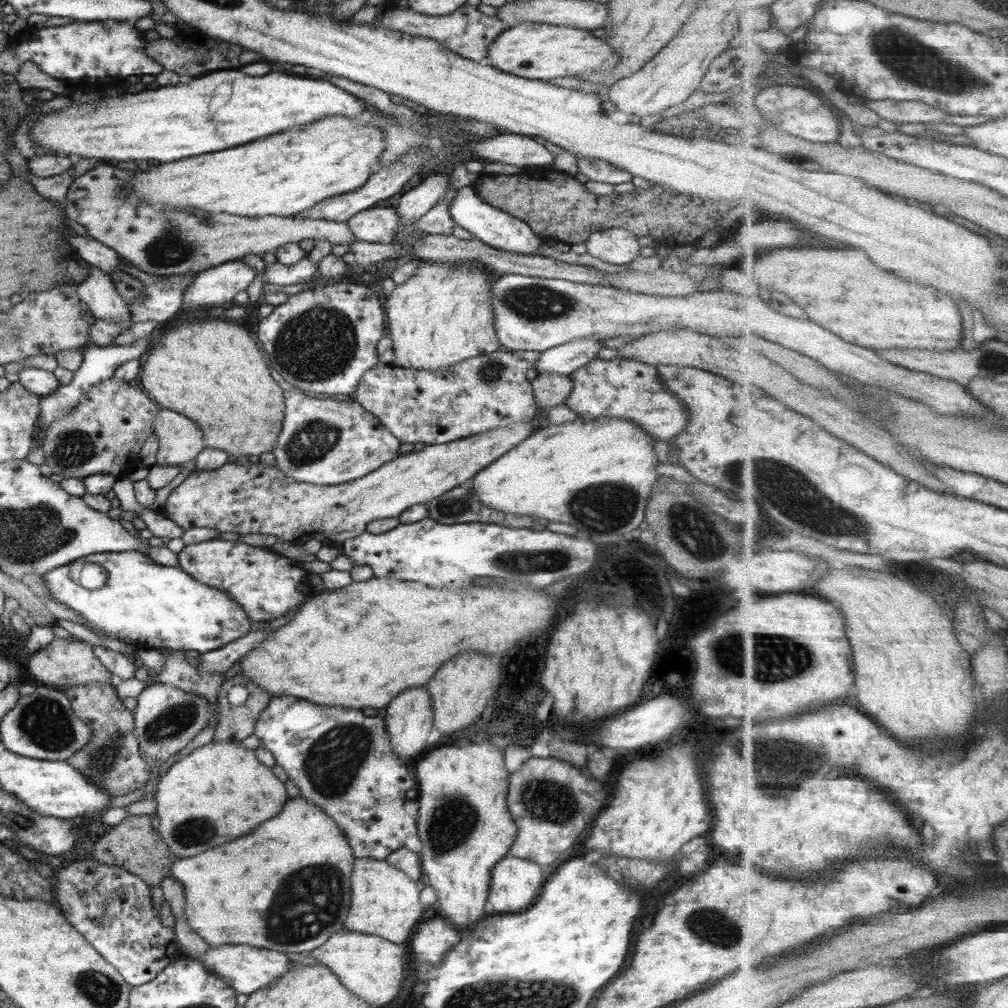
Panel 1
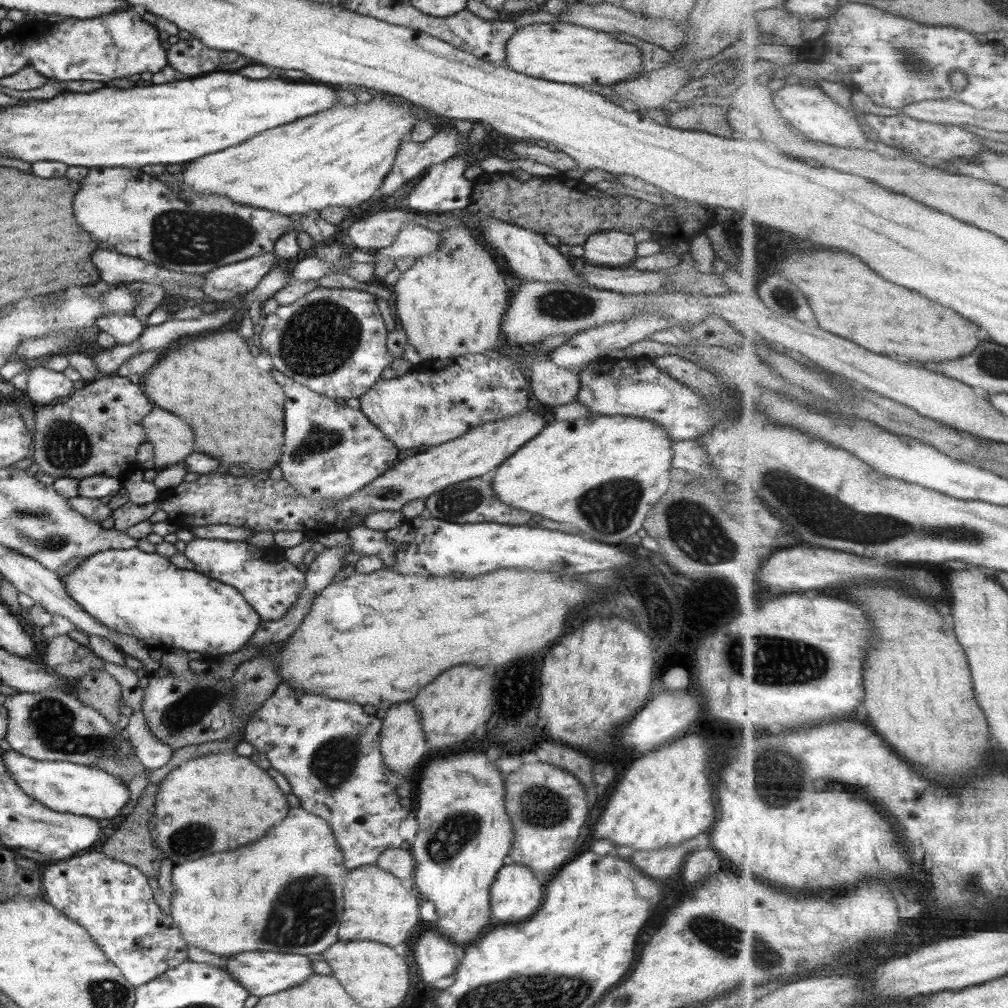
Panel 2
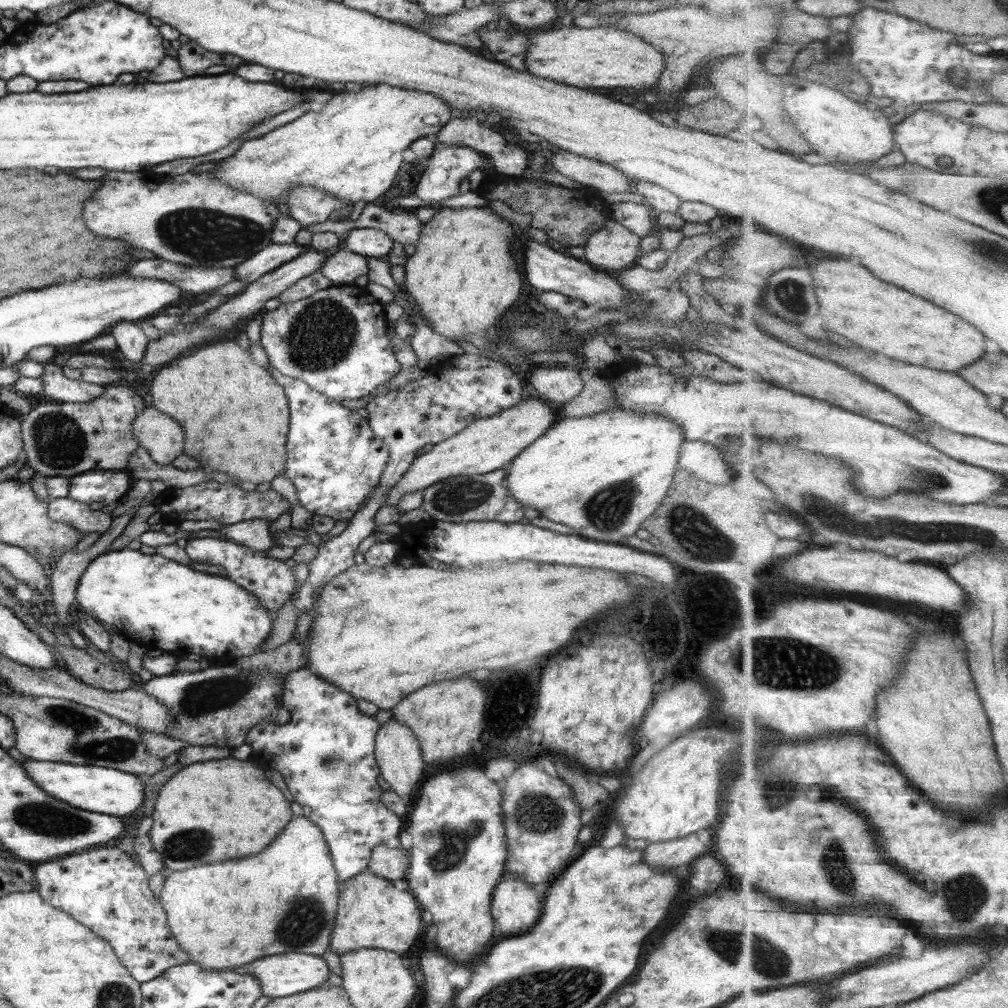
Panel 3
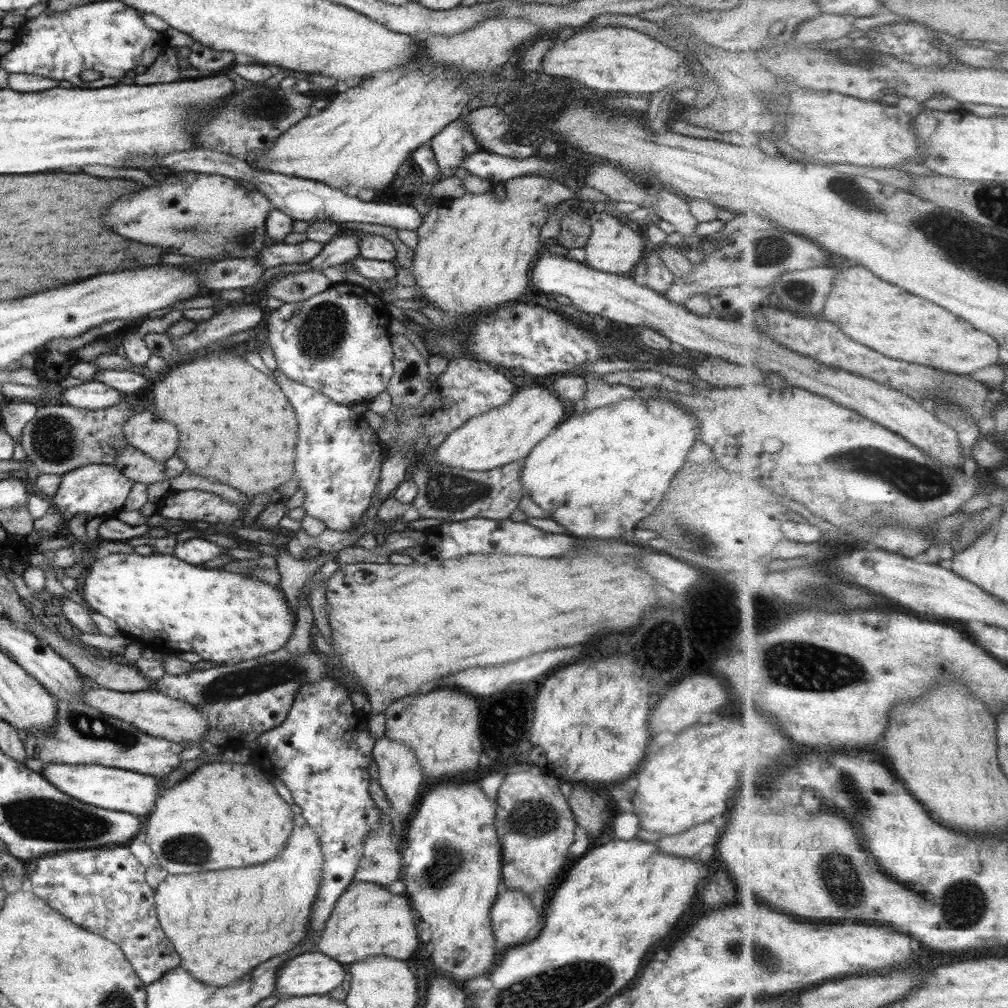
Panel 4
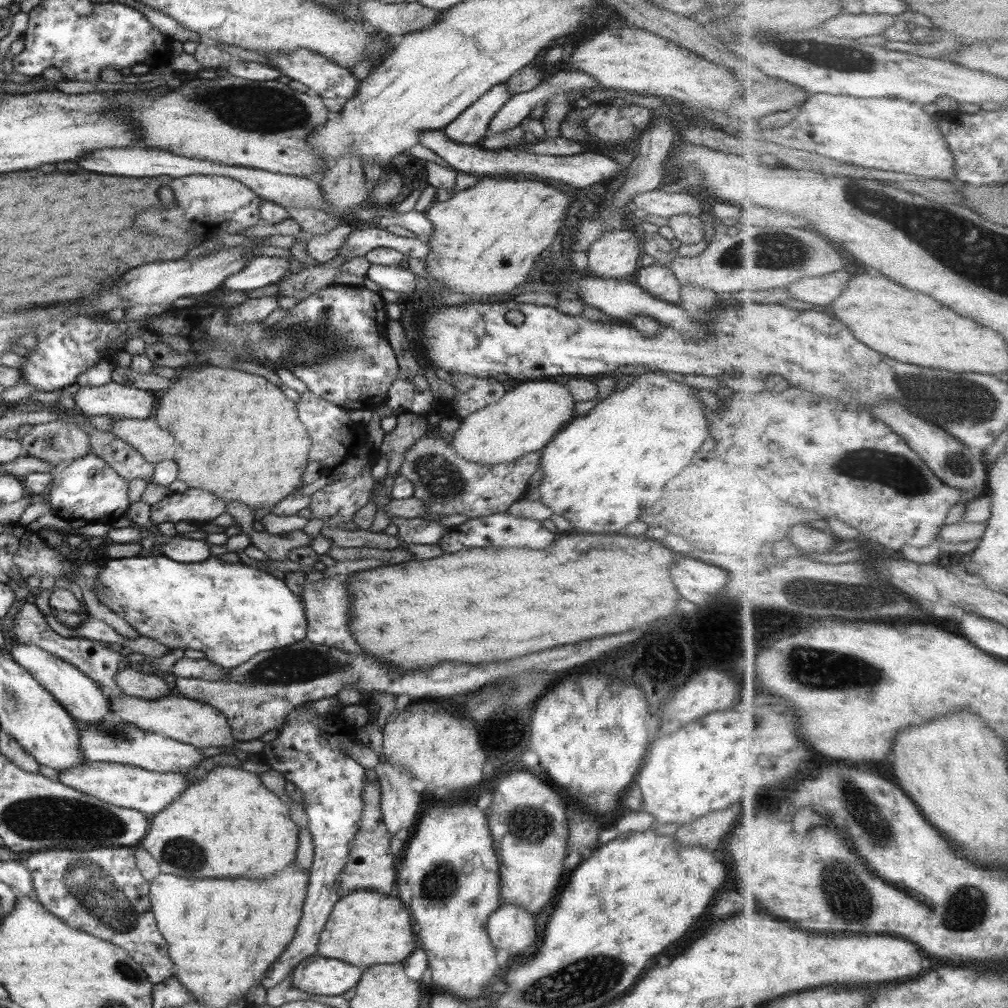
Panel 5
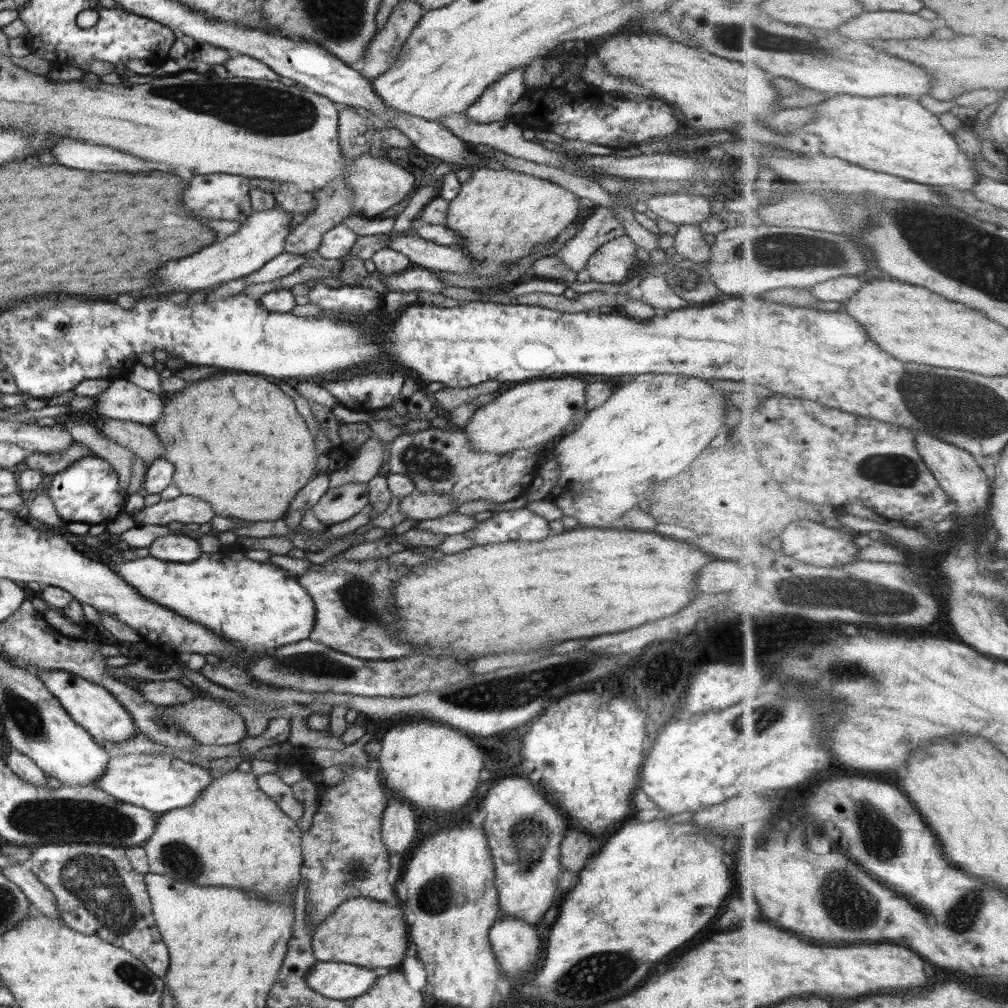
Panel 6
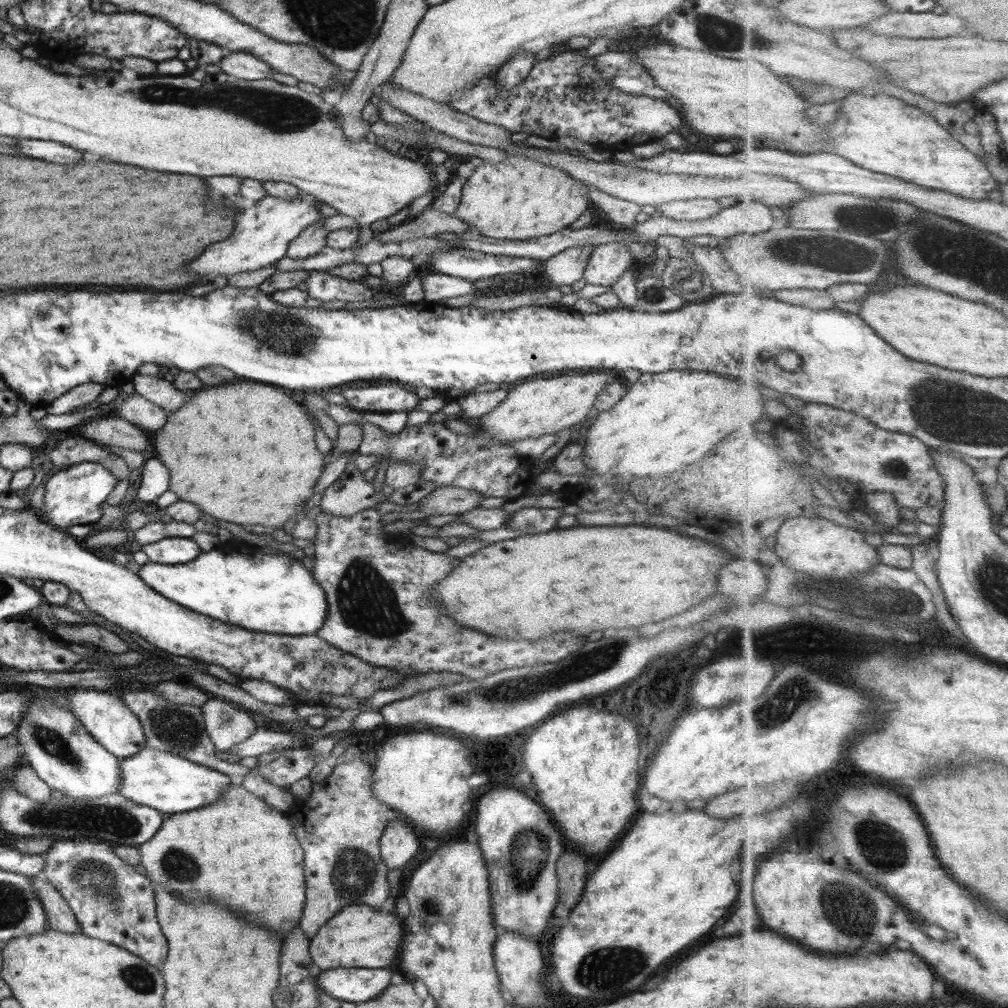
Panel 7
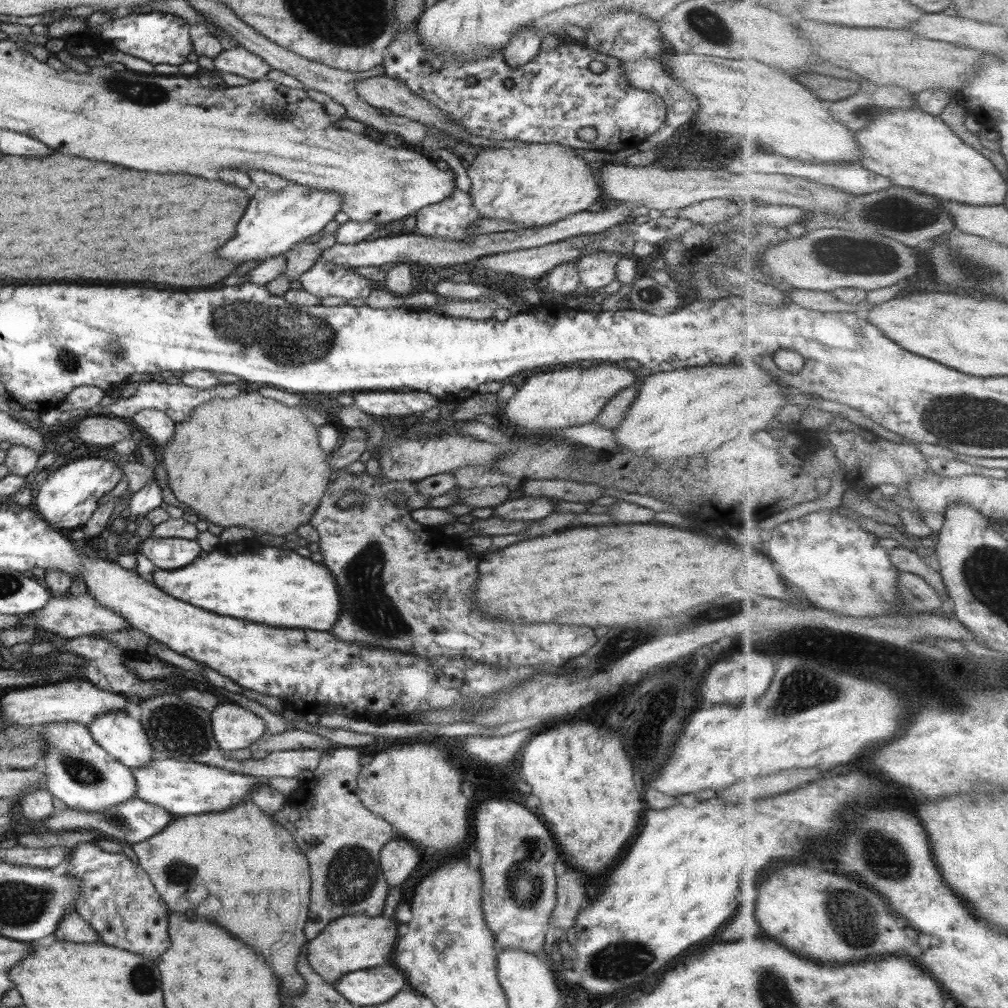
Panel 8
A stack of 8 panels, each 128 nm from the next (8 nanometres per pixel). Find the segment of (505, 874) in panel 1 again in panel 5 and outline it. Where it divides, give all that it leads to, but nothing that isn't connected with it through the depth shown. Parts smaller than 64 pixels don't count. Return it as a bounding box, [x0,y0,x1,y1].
[487,903,538,963]

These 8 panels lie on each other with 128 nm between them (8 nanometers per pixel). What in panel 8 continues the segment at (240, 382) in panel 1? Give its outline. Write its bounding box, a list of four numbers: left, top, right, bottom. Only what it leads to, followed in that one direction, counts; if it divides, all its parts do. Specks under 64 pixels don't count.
[157,392,332,536]

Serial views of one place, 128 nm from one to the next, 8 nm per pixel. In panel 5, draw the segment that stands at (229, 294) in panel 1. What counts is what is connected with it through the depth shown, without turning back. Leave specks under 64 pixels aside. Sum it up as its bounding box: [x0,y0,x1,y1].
[307,224,353,263]

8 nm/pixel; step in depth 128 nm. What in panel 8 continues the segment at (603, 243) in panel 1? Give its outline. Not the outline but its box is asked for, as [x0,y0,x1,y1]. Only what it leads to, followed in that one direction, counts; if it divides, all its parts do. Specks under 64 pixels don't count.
[577,252,624,291]

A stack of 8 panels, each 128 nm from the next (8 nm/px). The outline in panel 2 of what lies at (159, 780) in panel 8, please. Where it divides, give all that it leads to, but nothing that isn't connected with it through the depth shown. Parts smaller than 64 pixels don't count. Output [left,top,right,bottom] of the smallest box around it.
[2,749,130,821]

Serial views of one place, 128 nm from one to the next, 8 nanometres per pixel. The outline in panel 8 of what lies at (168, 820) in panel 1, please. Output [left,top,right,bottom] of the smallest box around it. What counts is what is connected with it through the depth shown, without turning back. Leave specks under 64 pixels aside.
[131,799,311,992]

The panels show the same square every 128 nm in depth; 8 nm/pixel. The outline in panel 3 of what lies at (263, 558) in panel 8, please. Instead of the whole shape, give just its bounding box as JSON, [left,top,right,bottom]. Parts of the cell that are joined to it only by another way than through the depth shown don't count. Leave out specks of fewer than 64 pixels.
[75,547,274,659]

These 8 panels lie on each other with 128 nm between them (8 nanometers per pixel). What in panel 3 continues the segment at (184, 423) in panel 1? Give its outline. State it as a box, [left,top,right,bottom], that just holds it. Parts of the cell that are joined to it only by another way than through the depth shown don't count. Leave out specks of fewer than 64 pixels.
[132,407,184,466]

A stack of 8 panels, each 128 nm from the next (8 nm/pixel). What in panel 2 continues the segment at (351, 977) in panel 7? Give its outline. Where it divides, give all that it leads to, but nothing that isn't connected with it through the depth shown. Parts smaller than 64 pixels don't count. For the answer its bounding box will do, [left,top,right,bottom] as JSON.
[224,950,315,997]

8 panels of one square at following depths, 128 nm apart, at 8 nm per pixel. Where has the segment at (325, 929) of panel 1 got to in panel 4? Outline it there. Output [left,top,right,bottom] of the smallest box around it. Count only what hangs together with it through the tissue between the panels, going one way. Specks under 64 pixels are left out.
[154,815,324,986]

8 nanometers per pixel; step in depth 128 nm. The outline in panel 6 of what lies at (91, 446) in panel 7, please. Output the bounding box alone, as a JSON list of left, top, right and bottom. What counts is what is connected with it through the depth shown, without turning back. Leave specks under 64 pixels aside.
[14,441,94,476]

